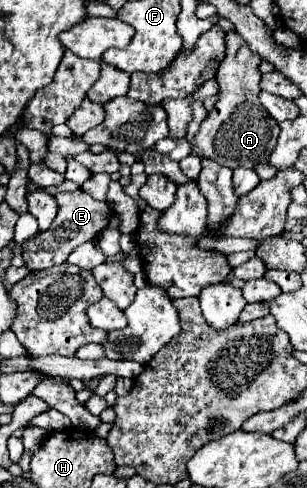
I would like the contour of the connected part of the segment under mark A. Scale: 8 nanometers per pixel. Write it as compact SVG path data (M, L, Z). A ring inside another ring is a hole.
M226 33L226 57L216 71L218 81L218 101L210 115L202 121L200 131L194 139L196 153L206 155L208 159L216 159L220 165L236 169L250 167L254 169L258 163L266 161L276 147L276 139L280 133L278 123L262 109L258 101L260 93L260 73L258 73L260 57L250 51L246 41L238 33ZM224 125L224 127L222 127ZM216 133L218 133L218 155L216 155Z

